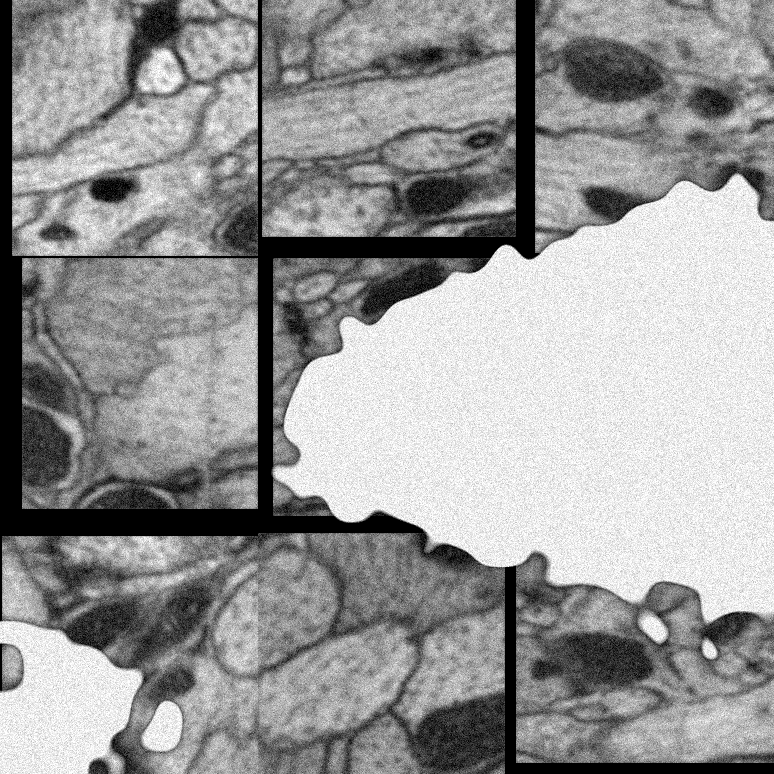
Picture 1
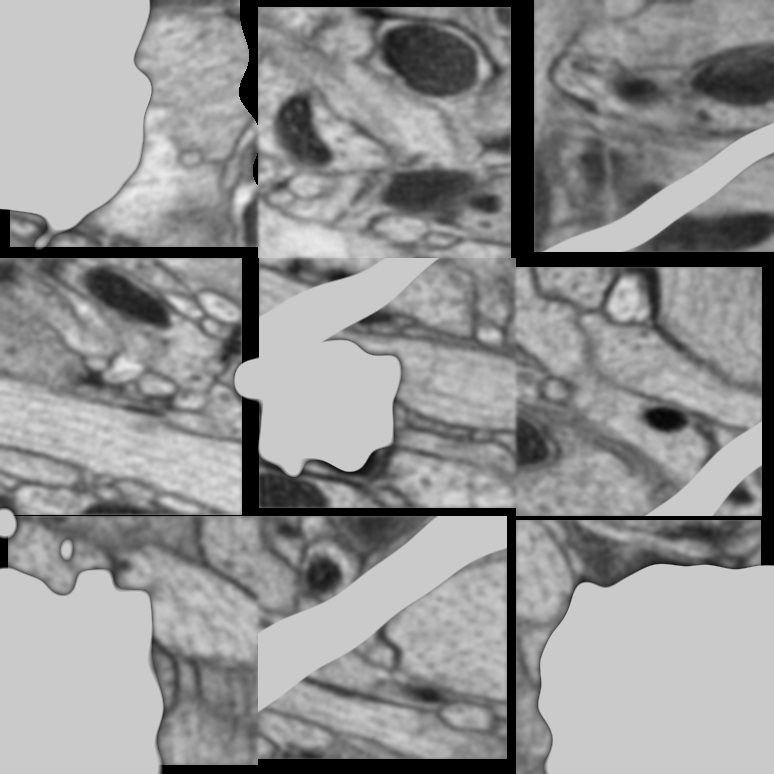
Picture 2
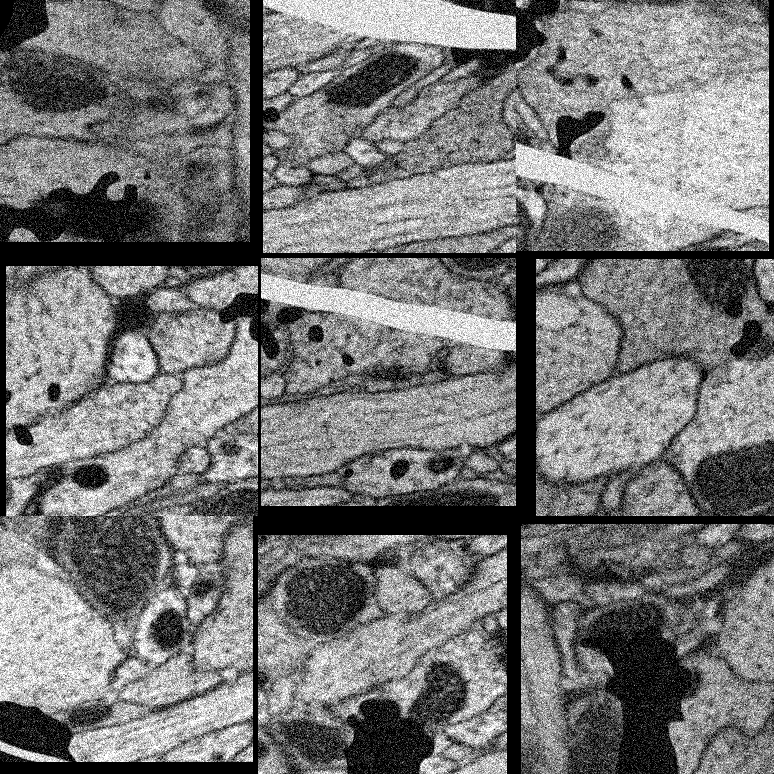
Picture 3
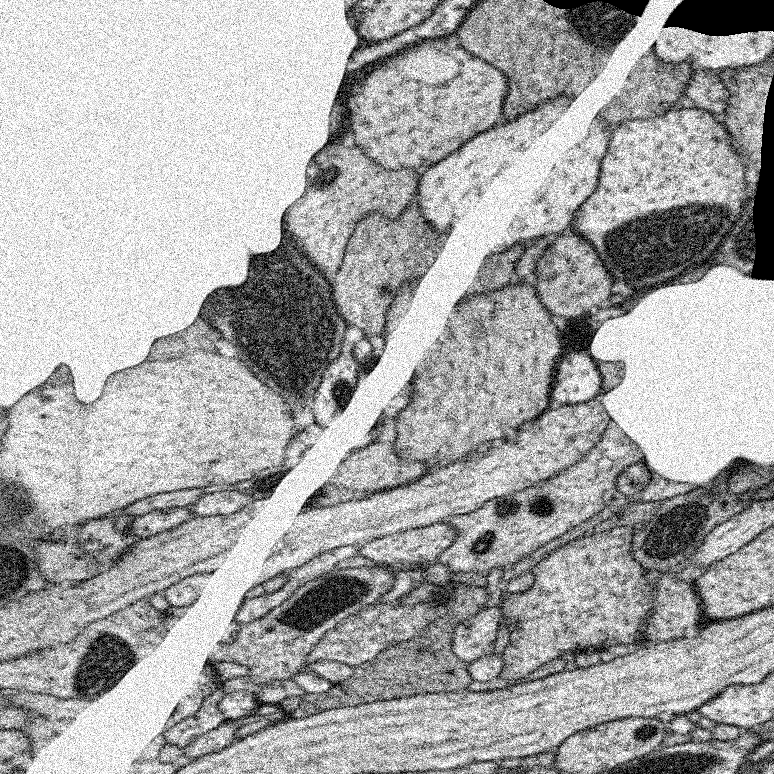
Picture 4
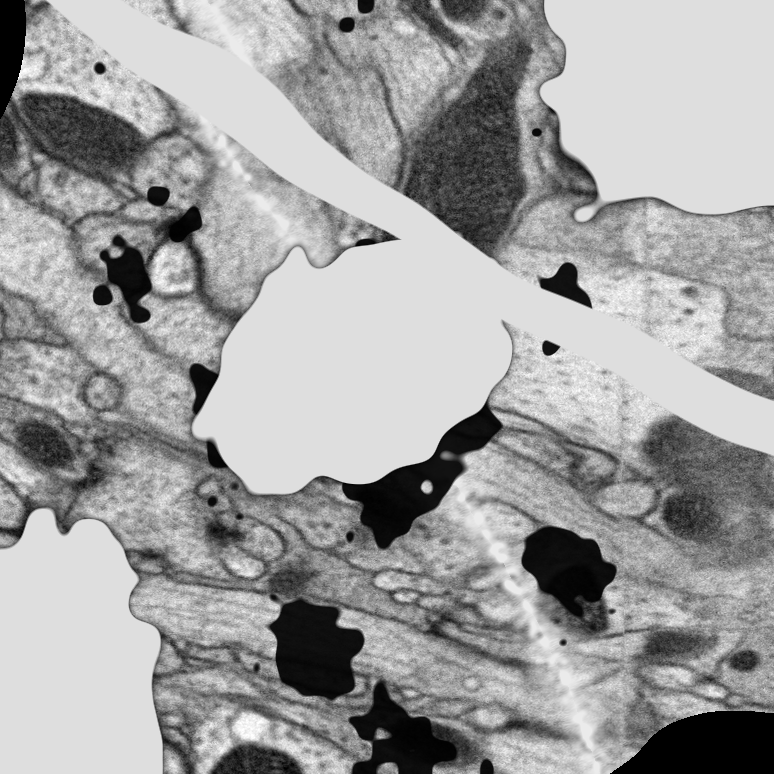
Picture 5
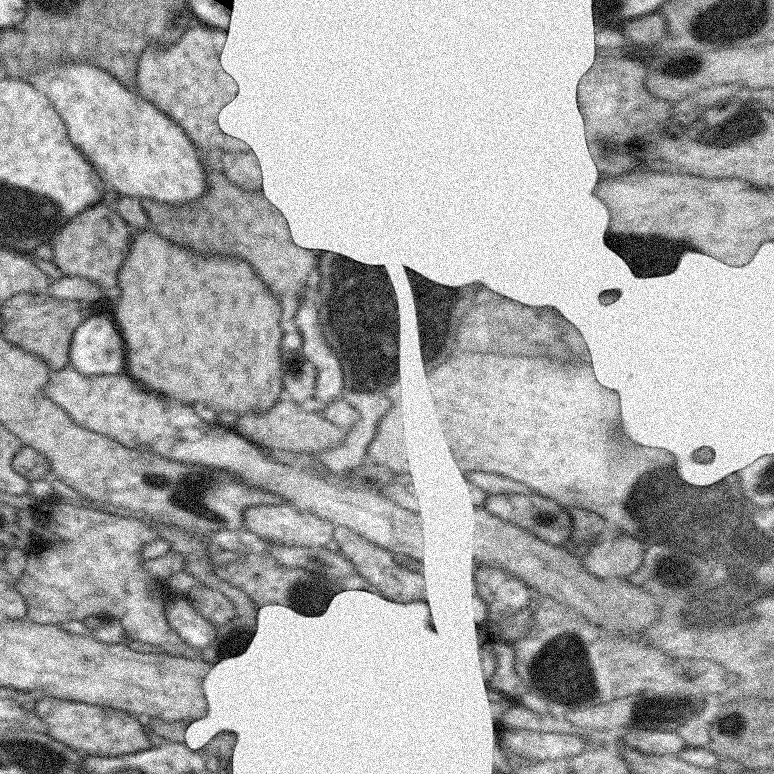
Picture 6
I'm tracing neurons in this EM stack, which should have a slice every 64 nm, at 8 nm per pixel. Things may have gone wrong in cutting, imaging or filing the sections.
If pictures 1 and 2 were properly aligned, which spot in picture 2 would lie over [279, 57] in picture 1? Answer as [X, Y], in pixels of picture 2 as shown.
[507, 317]

